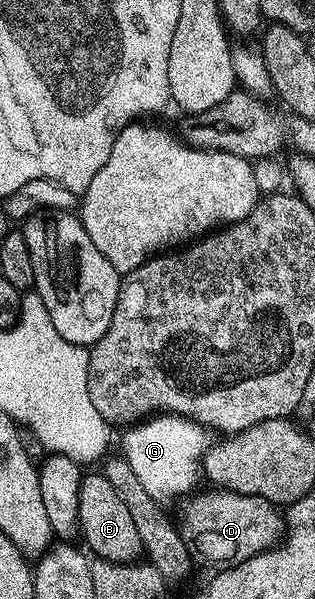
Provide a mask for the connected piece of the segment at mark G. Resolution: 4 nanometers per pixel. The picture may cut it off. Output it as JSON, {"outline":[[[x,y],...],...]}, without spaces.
{"outline":[[[162,414],[125,430],[128,431],[124,434],[122,457],[128,461],[130,468],[134,468],[134,476],[142,480],[150,496],[167,500],[175,494],[187,495],[193,489],[191,486],[196,482],[196,474],[198,478],[202,470],[201,462],[206,449],[205,427],[188,418],[177,418],[175,414]]]}

